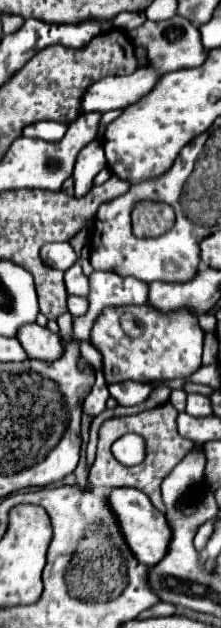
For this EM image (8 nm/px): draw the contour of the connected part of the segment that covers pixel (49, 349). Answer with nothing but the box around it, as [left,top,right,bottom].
[17,323,63,361]

